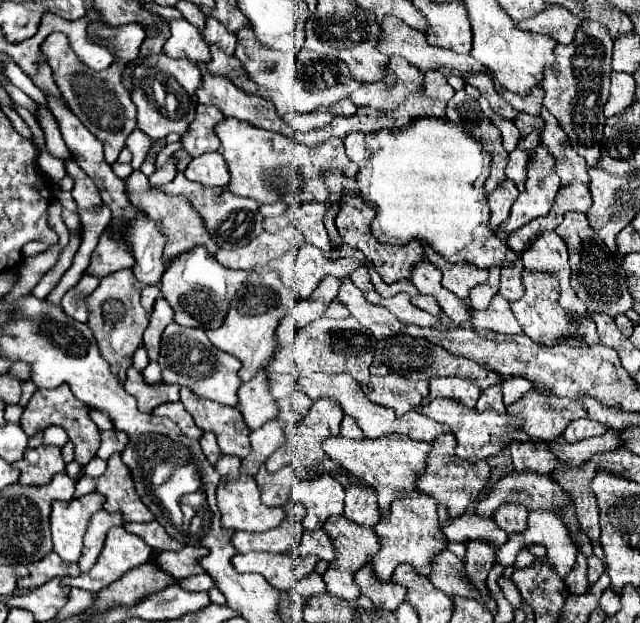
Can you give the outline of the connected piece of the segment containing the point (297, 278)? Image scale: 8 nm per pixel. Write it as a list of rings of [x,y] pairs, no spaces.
[[[303,245],[297,251],[289,251],[283,257],[271,261],[271,265],[257,267],[255,271],[279,271],[281,281],[295,289],[301,299],[311,297],[315,287],[329,275],[345,277],[359,267],[357,259],[331,261],[321,255],[321,251],[313,245]]]

